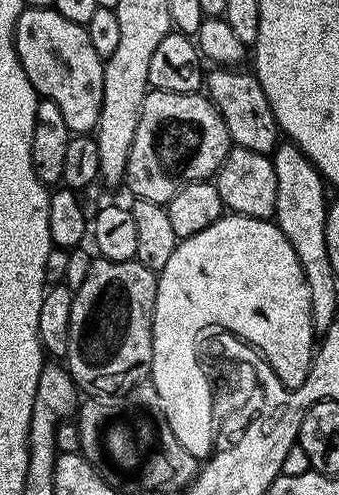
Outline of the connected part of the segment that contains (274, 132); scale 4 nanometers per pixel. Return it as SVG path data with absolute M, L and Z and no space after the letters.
M218 67L204 79L204 91L214 108L222 115L224 125L230 134L230 142L235 147L252 149L252 153L273 156L280 142L278 122L268 105L268 97L260 85L257 75L246 69Z

